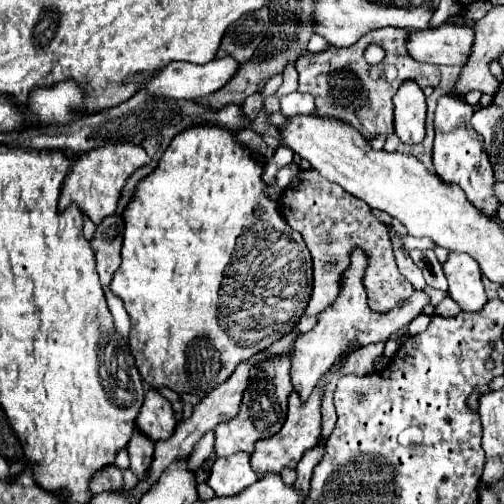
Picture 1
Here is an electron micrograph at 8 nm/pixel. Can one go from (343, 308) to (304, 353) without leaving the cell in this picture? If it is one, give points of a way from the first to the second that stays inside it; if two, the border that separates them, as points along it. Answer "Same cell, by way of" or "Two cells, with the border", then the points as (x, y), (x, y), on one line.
Same cell, by way of (327, 331)

